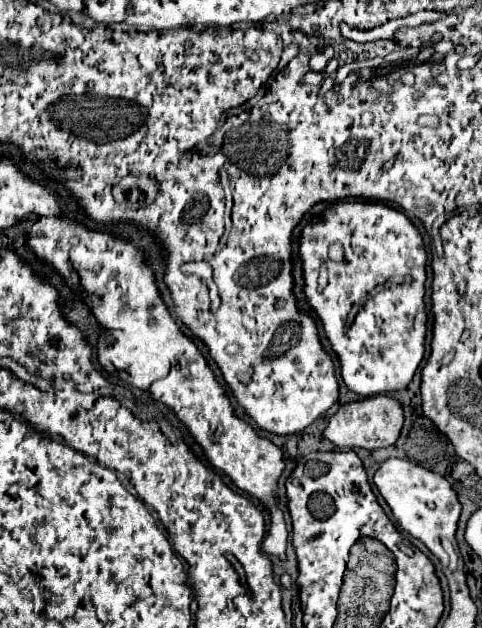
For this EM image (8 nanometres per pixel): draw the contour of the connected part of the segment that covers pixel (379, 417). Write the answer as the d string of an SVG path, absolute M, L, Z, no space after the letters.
M373 395L355 403L341 405L339 411L329 419L329 425L325 429L325 439L335 443L339 449L381 449L389 447L399 439L403 427L403 407L397 399L389 395Z

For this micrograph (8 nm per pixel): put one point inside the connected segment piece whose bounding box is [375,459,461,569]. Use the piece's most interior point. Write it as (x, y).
(423, 502)

